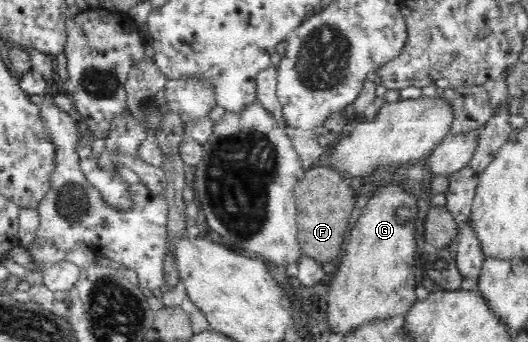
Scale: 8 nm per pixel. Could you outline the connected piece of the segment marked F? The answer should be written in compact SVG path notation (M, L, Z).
M323 163L305 171L304 178L293 188L298 208L299 247L306 256L312 256L322 264L335 261L334 258L342 250L344 236L350 230L350 214L353 214L356 202L350 184L350 180L340 175L340 171Z

